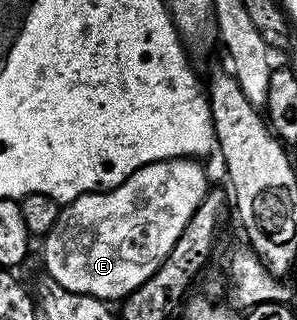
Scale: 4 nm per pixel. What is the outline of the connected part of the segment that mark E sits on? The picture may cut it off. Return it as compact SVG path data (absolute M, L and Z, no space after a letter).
M193 158L151 162L135 170L135 174L128 176L119 186L103 192L88 192L64 205L55 226L43 238L44 271L52 280L59 282L59 286L75 294L87 294L106 302L124 301L159 270L167 254L171 254L175 242L179 242L183 226L191 222L191 214L199 210L199 202L203 202L209 193L211 181L197 164L200 163Z

